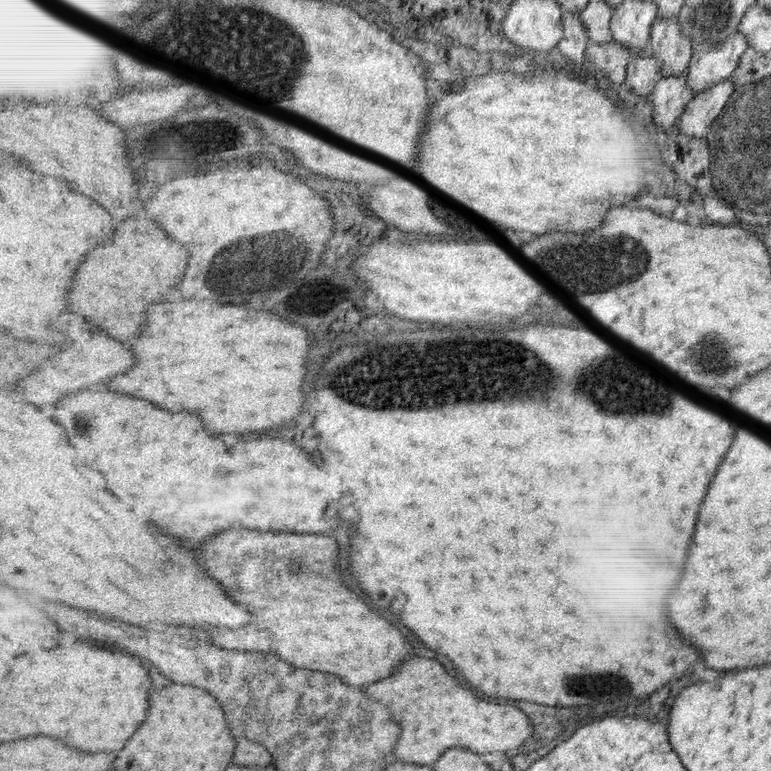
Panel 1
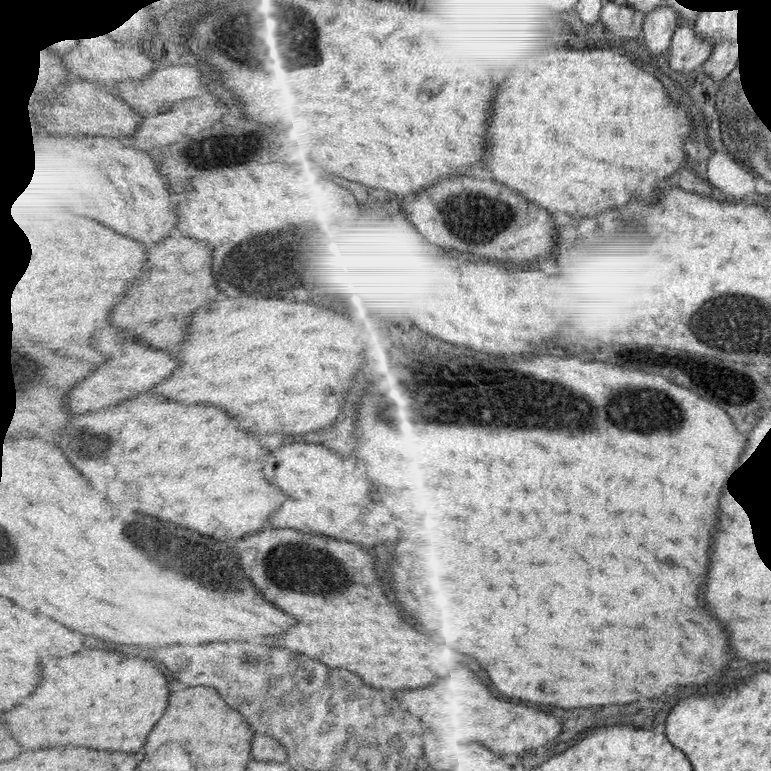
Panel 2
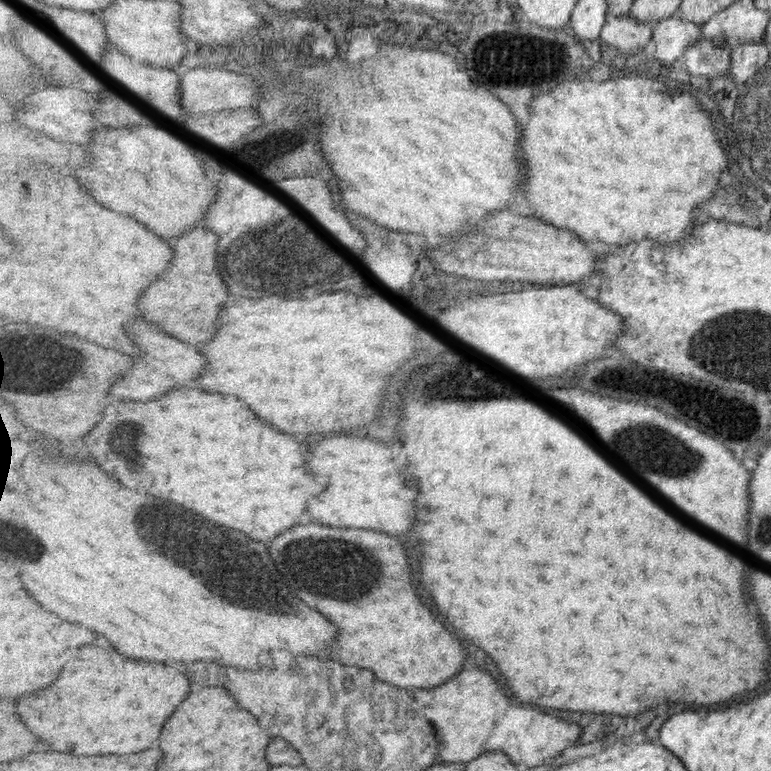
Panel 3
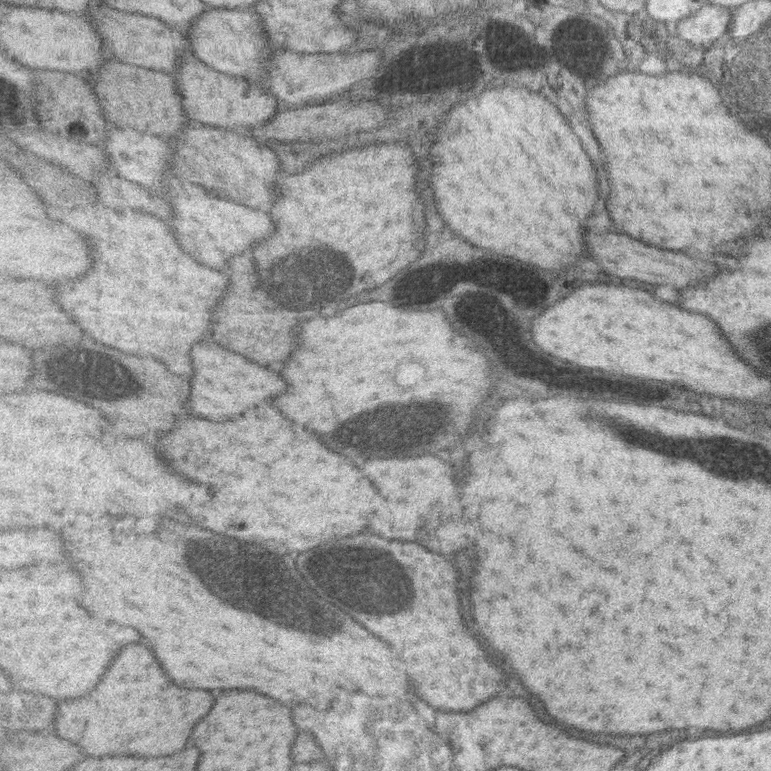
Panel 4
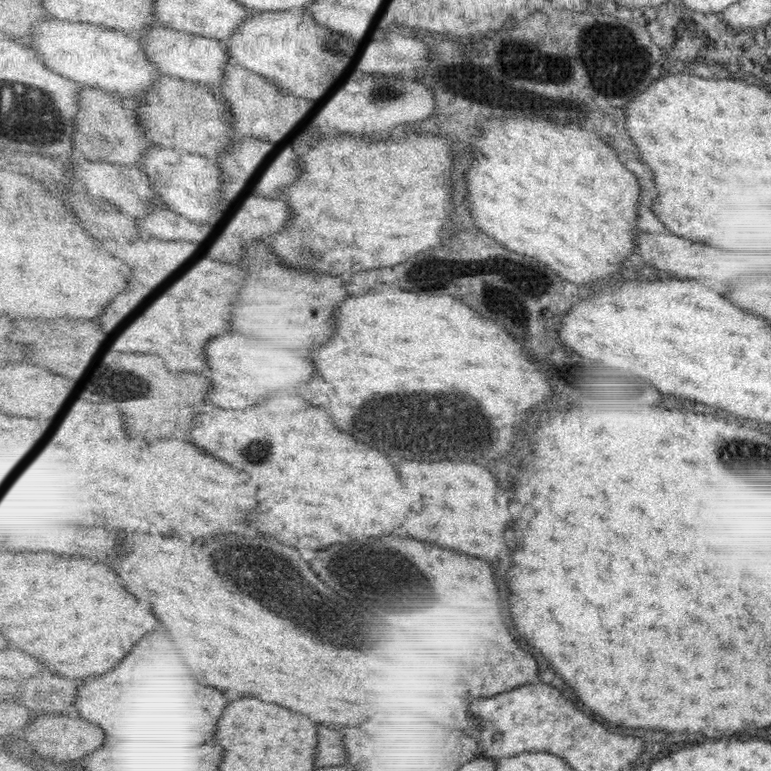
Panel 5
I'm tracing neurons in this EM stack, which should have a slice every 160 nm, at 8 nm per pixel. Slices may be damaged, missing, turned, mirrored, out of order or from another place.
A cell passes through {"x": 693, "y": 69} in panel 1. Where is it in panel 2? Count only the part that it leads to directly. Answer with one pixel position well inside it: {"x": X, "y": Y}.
{"x": 728, "y": 18}

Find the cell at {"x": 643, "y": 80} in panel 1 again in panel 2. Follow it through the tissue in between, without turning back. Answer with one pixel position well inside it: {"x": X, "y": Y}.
{"x": 659, "y": 26}

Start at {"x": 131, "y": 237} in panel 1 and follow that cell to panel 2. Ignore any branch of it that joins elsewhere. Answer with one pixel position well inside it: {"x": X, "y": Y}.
{"x": 179, "y": 281}

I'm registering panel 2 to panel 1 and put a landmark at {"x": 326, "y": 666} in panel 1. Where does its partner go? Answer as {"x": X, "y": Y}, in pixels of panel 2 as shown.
{"x": 328, "y": 664}

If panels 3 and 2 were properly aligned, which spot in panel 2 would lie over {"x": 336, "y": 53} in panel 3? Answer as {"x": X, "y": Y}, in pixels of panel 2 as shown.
{"x": 340, "y": 28}

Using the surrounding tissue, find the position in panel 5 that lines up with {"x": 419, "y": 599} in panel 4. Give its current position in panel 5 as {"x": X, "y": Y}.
{"x": 427, "y": 595}

